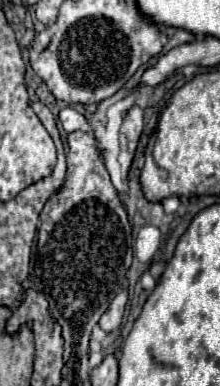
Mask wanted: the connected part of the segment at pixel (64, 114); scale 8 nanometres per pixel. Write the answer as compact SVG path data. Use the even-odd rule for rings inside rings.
M64 107L60 111L60 123L62 123L62 127L64 127L66 133L72 133L72 131L78 131L78 129L84 127L86 117L80 111L72 109L72 107Z

